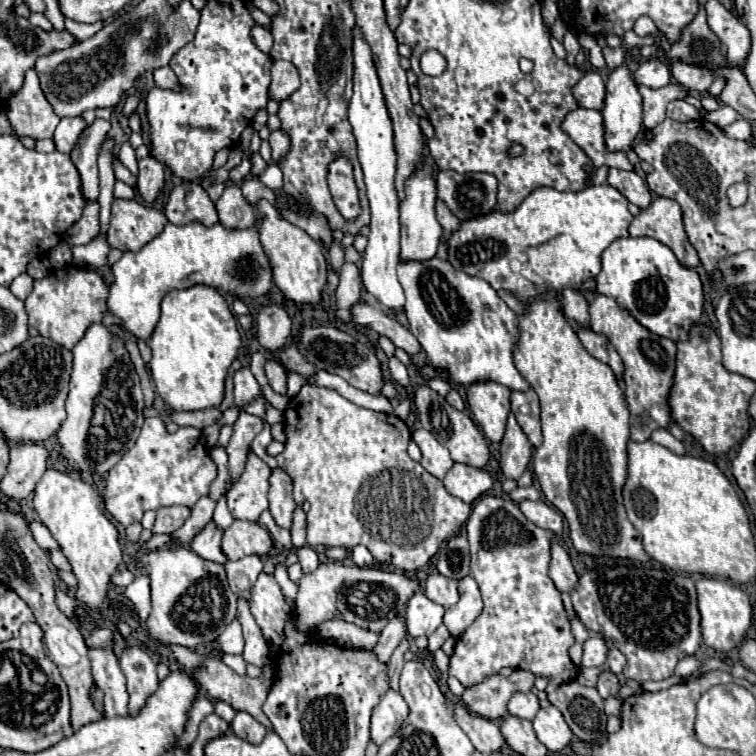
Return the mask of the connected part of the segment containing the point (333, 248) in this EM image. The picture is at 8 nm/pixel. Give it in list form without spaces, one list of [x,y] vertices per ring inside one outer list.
[[[332,240],[328,254],[330,254],[330,264],[332,264],[332,268],[334,268],[336,272],[340,272],[340,266],[344,264],[344,246],[342,246],[342,240]]]

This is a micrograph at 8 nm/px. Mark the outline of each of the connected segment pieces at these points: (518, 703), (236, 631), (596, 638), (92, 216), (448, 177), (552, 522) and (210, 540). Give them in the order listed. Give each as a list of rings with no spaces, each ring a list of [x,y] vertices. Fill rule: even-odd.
[[[514,692],[508,700],[508,712],[518,718],[532,720],[538,710],[540,710],[540,704],[534,692]]]
[[[234,620],[230,626],[226,626],[226,630],[218,636],[218,644],[224,654],[242,654],[244,638],[242,638],[242,628],[240,628],[238,620]]]
[[[594,634],[592,638],[588,638],[584,642],[584,656],[582,656],[582,668],[590,668],[590,666],[602,666],[606,662],[606,654],[608,648],[602,640],[600,634]]]
[[[88,202],[84,208],[82,218],[68,230],[66,240],[76,244],[88,244],[96,234],[100,232],[100,220],[98,220],[98,202]]]
[[[440,170],[436,182],[438,198],[462,222],[496,210],[498,182],[494,174],[458,174],[454,170]]]
[[[520,502],[518,504],[522,514],[526,514],[528,520],[532,520],[536,526],[544,528],[544,530],[552,530],[554,534],[562,534],[564,530],[564,516],[556,510],[552,510],[546,502]]]
[[[208,522],[196,536],[194,536],[194,540],[192,540],[192,544],[190,544],[190,548],[198,554],[198,556],[202,556],[202,558],[206,558],[206,560],[214,560],[214,562],[228,562],[228,558],[226,558],[226,554],[222,552],[222,534],[224,534],[224,530],[220,530],[214,522]]]

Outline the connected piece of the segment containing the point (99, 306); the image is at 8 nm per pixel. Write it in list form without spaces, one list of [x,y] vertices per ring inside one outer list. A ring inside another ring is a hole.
[[[68,266],[36,282],[28,274],[20,274],[10,284],[10,290],[16,298],[24,300],[28,324],[34,326],[40,332],[40,336],[52,338],[56,344],[68,350],[76,346],[76,342],[82,338],[90,322],[102,322],[102,318],[108,314],[108,306],[106,306],[108,286],[100,280],[100,276],[94,270]]]

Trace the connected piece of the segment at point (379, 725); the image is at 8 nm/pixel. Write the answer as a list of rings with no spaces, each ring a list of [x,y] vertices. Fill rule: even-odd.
[[[388,690],[372,712],[372,726],[370,726],[372,740],[380,746],[398,732],[398,728],[406,718],[408,718],[408,704],[404,702],[402,694],[396,690]]]

